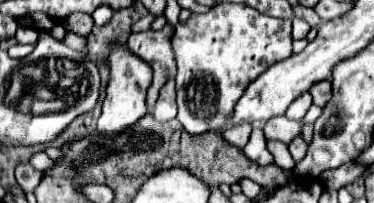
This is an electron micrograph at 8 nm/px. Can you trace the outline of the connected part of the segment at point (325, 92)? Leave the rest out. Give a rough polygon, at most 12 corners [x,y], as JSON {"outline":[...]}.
{"outline":[[321,81],[309,91],[313,103],[323,107],[331,99],[331,81]]}

